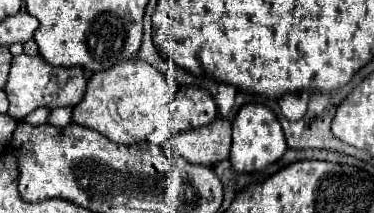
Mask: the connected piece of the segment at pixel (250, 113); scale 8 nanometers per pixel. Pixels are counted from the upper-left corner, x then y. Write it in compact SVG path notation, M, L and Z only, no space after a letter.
M247 103L239 109L239 113L233 119L233 147L229 153L229 161L233 163L235 171L241 173L253 173L263 171L267 165L275 163L287 149L283 129L279 127L279 121L275 113L265 105L253 105Z

